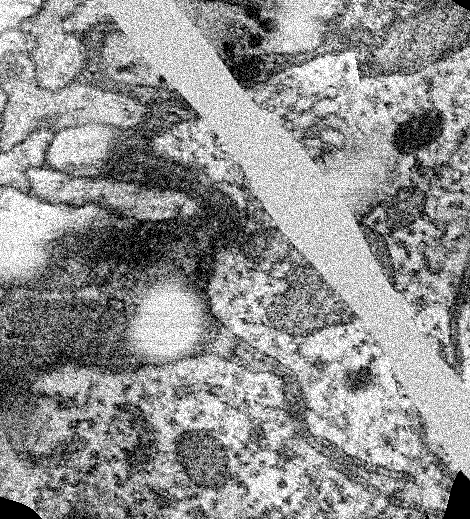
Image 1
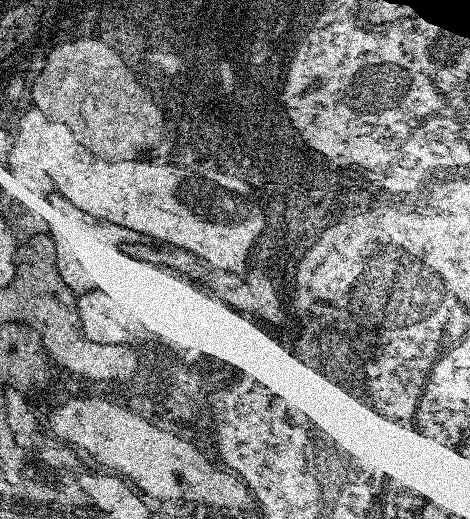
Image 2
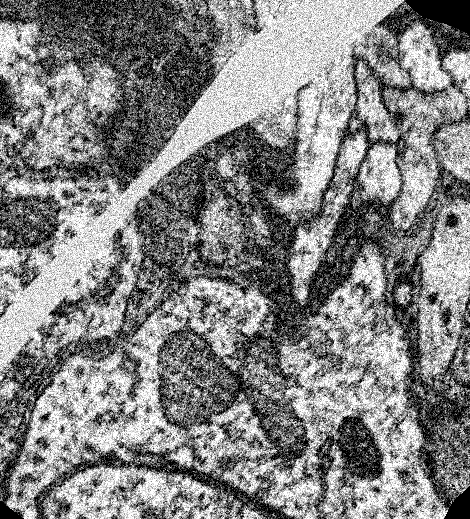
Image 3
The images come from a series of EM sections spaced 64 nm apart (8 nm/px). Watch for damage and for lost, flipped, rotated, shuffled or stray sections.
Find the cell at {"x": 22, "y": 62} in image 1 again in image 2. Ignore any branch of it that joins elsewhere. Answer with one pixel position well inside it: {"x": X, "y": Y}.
{"x": 35, "y": 294}

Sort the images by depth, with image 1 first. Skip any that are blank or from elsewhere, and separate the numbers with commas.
1, 3, 2

